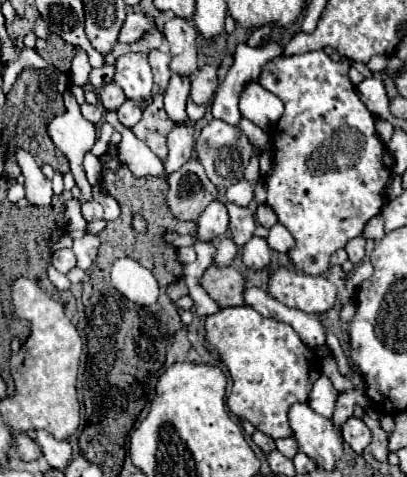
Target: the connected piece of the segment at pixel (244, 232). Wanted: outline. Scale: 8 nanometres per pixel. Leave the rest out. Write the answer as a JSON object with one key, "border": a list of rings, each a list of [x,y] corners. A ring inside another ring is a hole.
{"border":[[[226,203],[226,207],[233,241],[237,243],[237,247],[243,247],[243,243],[247,243],[247,239],[251,239],[255,233],[255,215],[249,209],[241,209],[235,204]]]}

